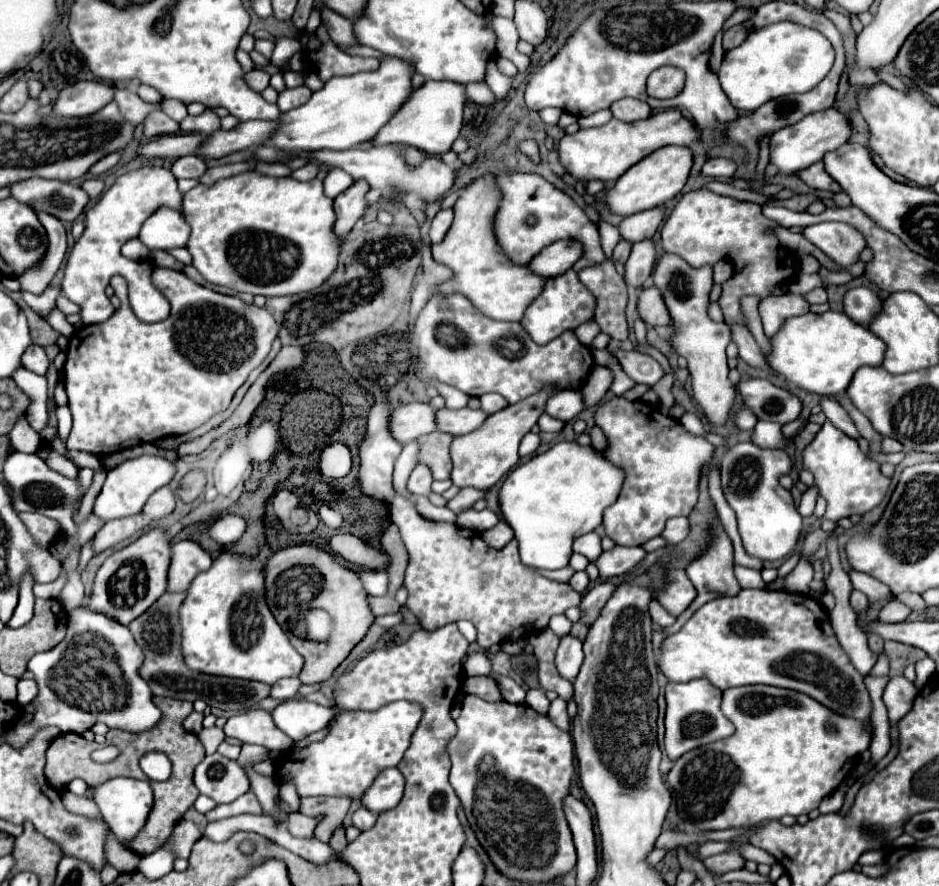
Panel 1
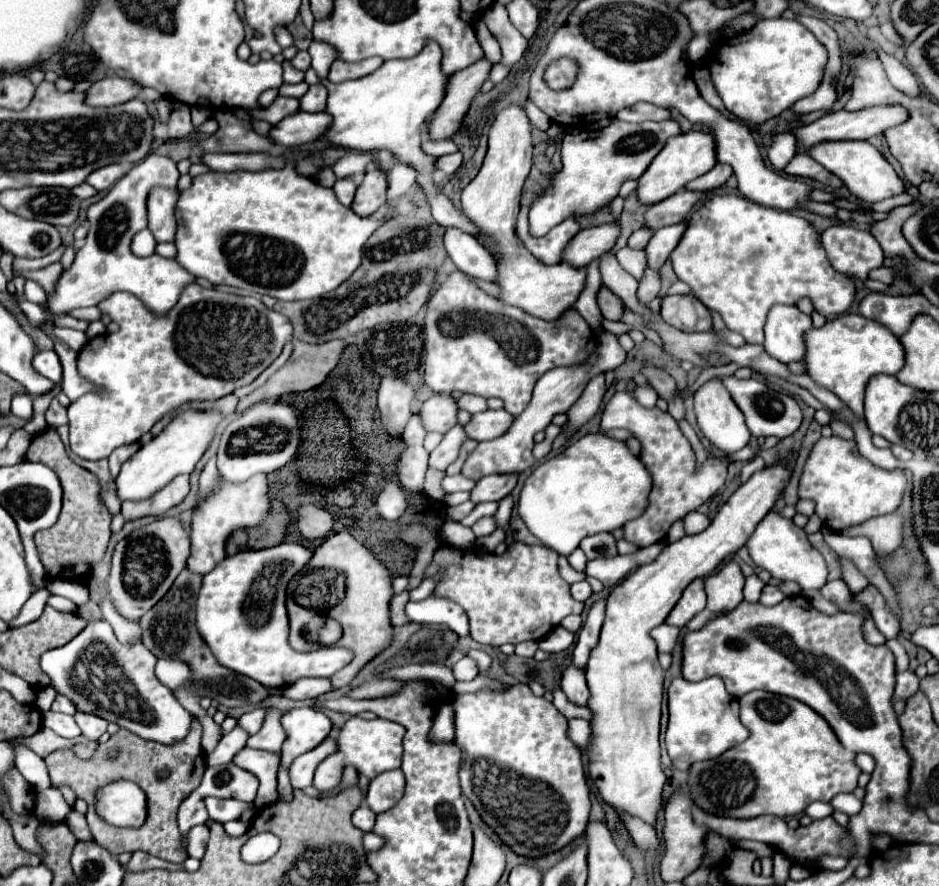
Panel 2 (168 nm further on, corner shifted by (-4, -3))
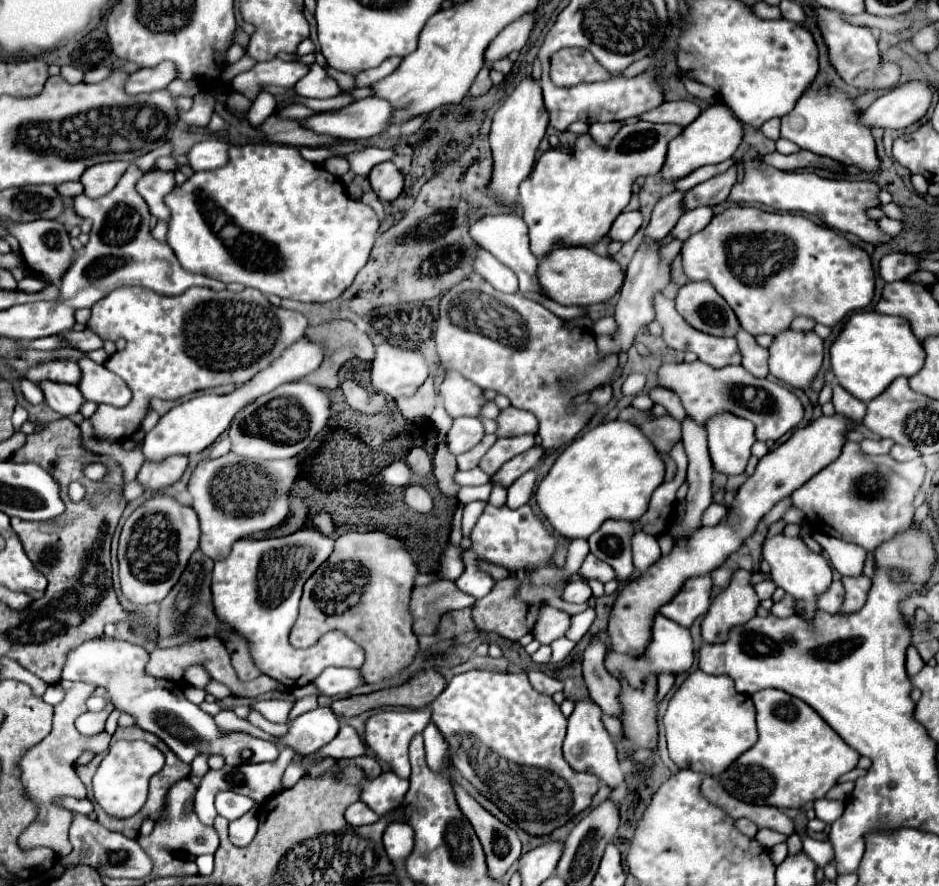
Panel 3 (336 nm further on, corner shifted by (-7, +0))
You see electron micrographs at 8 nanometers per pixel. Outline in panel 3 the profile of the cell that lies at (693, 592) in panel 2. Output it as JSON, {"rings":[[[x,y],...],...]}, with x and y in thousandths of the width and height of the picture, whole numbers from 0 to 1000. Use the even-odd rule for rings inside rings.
{"rings":[[[756,648],[743,650],[739,655],[733,655],[724,670],[709,684],[703,686],[703,693],[709,698],[716,698],[728,709],[735,709],[735,704],[754,691],[756,684],[756,668],[758,668],[758,655]]]}

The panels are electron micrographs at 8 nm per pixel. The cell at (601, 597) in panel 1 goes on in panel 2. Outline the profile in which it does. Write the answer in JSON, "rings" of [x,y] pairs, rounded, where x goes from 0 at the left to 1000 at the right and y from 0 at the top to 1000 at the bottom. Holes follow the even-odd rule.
{"rings":[[[636,678],[629,685],[629,690],[625,694],[625,701],[619,708],[619,712],[614,717],[612,733],[610,733],[610,748],[619,755],[625,753],[627,739],[638,723],[638,712],[640,712],[640,705],[642,705],[642,696],[644,696],[644,678]]]}

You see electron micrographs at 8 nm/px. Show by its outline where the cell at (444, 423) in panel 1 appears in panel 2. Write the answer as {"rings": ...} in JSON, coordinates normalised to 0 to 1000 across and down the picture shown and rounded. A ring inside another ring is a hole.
{"rings":[[[519,462],[514,466],[504,468],[502,477],[495,480],[495,486],[502,495],[521,498],[521,495],[534,493],[546,475],[548,475],[548,471],[544,466],[540,466],[538,462],[529,462],[529,464]]]}

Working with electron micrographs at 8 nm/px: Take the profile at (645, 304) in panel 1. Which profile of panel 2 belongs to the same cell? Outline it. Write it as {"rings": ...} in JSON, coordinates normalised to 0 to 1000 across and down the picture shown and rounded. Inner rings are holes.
{"rings":[[[712,333],[706,335],[704,342],[704,358],[732,376],[738,374],[757,374],[759,371],[759,356],[744,337],[738,333]]]}

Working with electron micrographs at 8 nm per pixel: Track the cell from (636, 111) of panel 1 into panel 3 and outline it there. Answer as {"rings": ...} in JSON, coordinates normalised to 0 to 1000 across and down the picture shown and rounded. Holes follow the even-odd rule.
{"rings":[[[707,115],[696,124],[690,124],[686,129],[682,129],[682,135],[690,135],[690,138],[718,138],[724,142],[733,142],[735,138],[741,135],[741,131],[745,129],[745,122],[739,115]]]}

